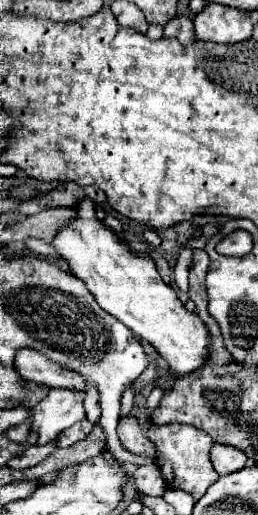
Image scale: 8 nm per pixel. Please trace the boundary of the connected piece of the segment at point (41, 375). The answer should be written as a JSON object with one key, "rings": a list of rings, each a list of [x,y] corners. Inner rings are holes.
{"rings":[[[20,350],[16,352],[16,372],[30,382],[36,384],[44,384],[48,388],[70,388],[70,390],[82,390],[86,386],[84,378],[74,372],[68,370],[52,360],[48,360],[44,354],[36,352],[36,350]]]}

